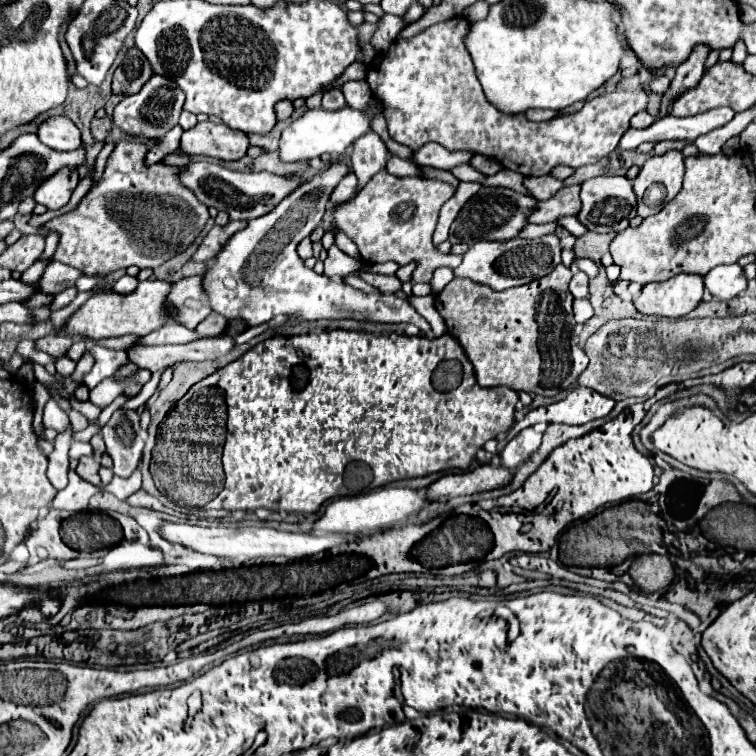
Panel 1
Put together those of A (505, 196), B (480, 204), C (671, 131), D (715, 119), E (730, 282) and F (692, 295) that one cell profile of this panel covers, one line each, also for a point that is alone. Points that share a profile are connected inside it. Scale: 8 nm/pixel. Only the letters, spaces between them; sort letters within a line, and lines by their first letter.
A B
C D
E
F

